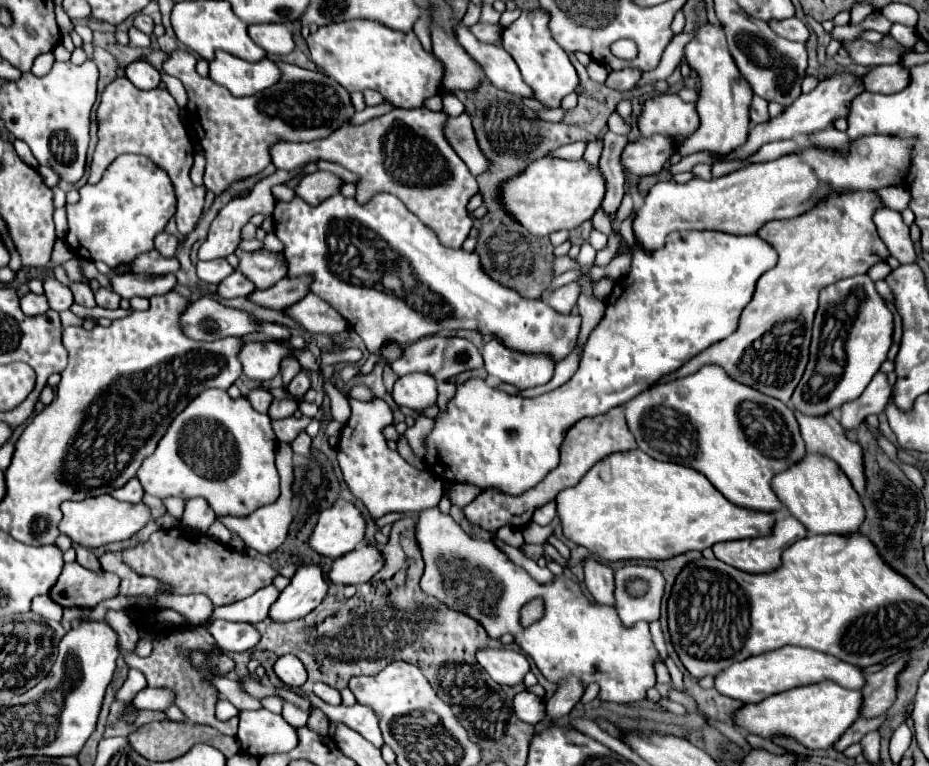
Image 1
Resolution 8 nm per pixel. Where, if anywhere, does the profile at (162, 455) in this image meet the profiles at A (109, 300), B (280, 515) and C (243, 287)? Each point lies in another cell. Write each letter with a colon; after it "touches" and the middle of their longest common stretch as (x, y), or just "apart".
A: apart
B: touches (267, 503)
C: apart

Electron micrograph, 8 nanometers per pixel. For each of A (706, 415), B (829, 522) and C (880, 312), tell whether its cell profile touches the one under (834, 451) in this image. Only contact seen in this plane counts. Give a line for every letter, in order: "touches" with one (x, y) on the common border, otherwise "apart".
A: touches (800, 433)
B: touches (840, 469)
C: touches (815, 416)

